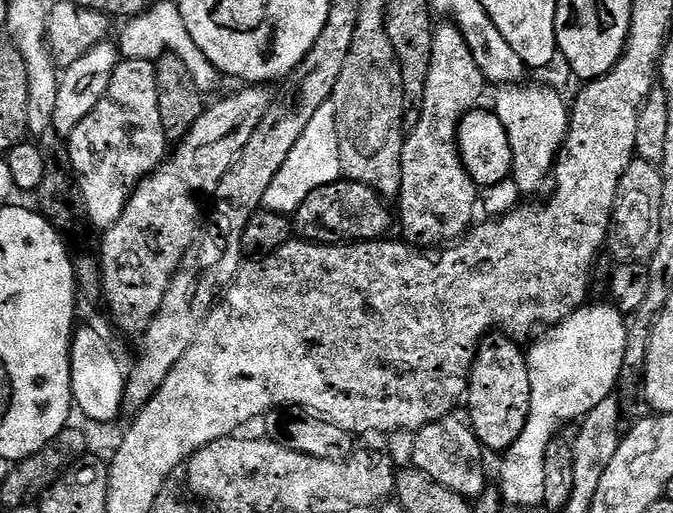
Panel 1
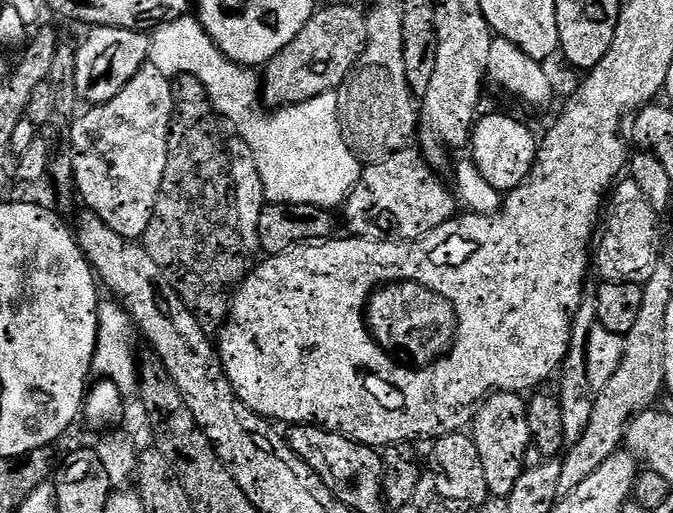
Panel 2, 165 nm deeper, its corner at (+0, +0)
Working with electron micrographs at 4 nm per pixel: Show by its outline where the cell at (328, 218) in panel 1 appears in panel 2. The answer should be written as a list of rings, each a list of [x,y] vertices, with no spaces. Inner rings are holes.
[[[409,146],[398,150],[394,154],[390,154],[390,158],[386,158],[380,164],[369,164],[361,171],[360,180],[354,186],[354,190],[348,195],[348,199],[342,205],[344,211],[344,220],[342,216],[342,224],[349,228],[353,237],[361,240],[420,240],[423,236],[428,236],[434,230],[438,230],[438,226],[442,226],[447,220],[453,219],[458,212],[458,197],[451,187],[448,188],[440,181],[441,173],[429,164],[428,159],[425,158],[423,151],[419,147]]]

